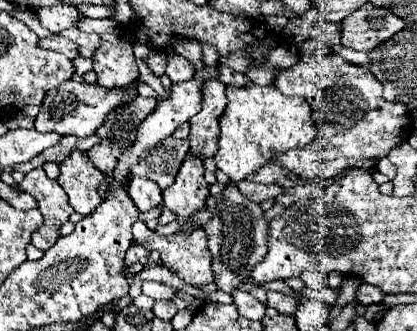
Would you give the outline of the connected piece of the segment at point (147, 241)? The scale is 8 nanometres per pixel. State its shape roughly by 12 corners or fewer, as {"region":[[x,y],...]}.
{"region":[[136,220],[134,242],[188,284],[214,282],[208,234],[160,236]]}

